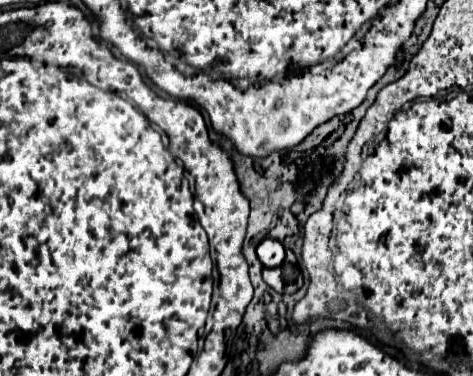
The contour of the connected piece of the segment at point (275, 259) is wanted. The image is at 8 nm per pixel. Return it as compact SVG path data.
M267 238L257 246L257 256L265 268L277 268L285 260L285 248L281 242Z

